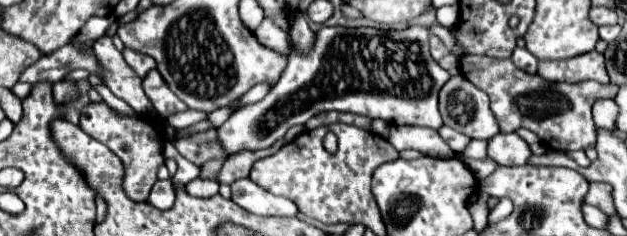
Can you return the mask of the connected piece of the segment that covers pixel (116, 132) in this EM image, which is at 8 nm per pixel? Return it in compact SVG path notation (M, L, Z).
M91 103L81 111L79 127L93 137L95 141L109 147L125 165L125 193L135 201L147 201L153 183L157 181L157 169L163 163L161 155L161 141L157 137L159 131L159 119L131 119L127 115L117 113L105 103Z

